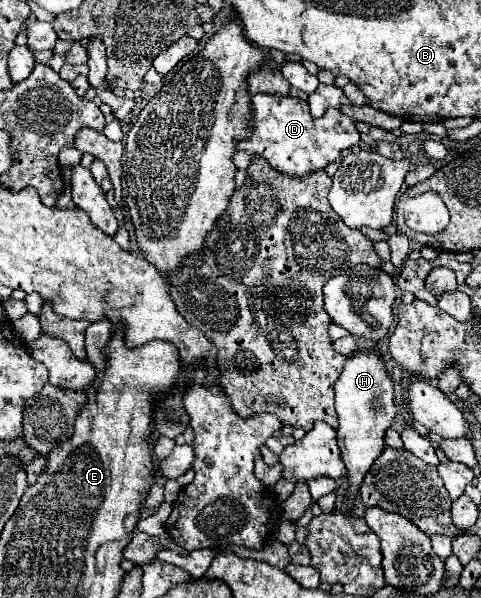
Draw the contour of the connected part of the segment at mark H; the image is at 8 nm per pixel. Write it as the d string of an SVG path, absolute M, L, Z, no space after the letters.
M359 350L349 356L341 376L335 382L335 410L339 416L337 444L347 468L349 494L357 494L359 486L375 462L375 458L385 448L385 430L393 424L395 402L393 402L393 380L381 360L373 350Z

